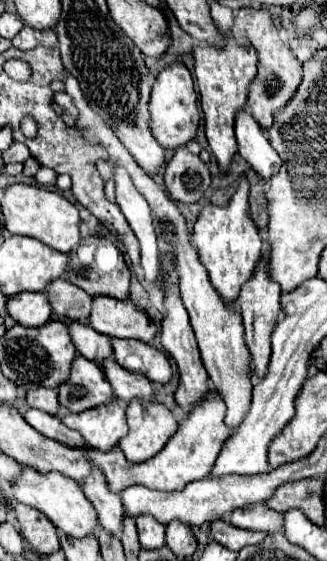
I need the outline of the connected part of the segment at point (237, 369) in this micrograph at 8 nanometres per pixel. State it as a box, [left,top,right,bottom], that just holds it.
[65,74,253,428]

